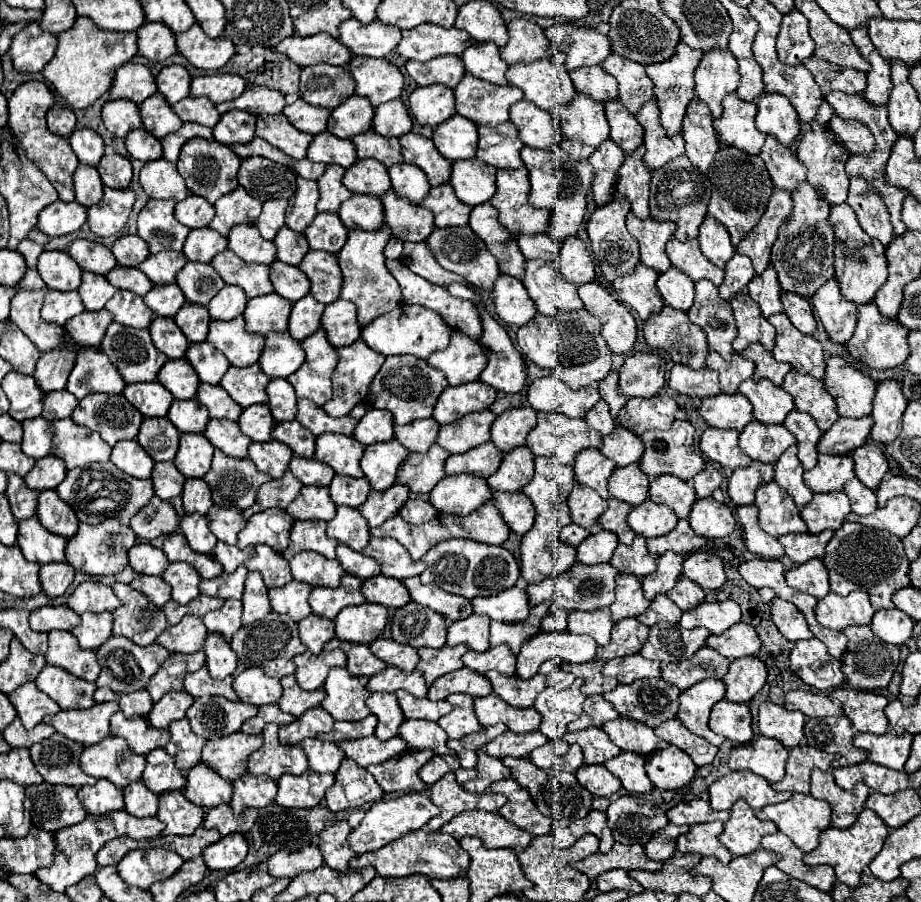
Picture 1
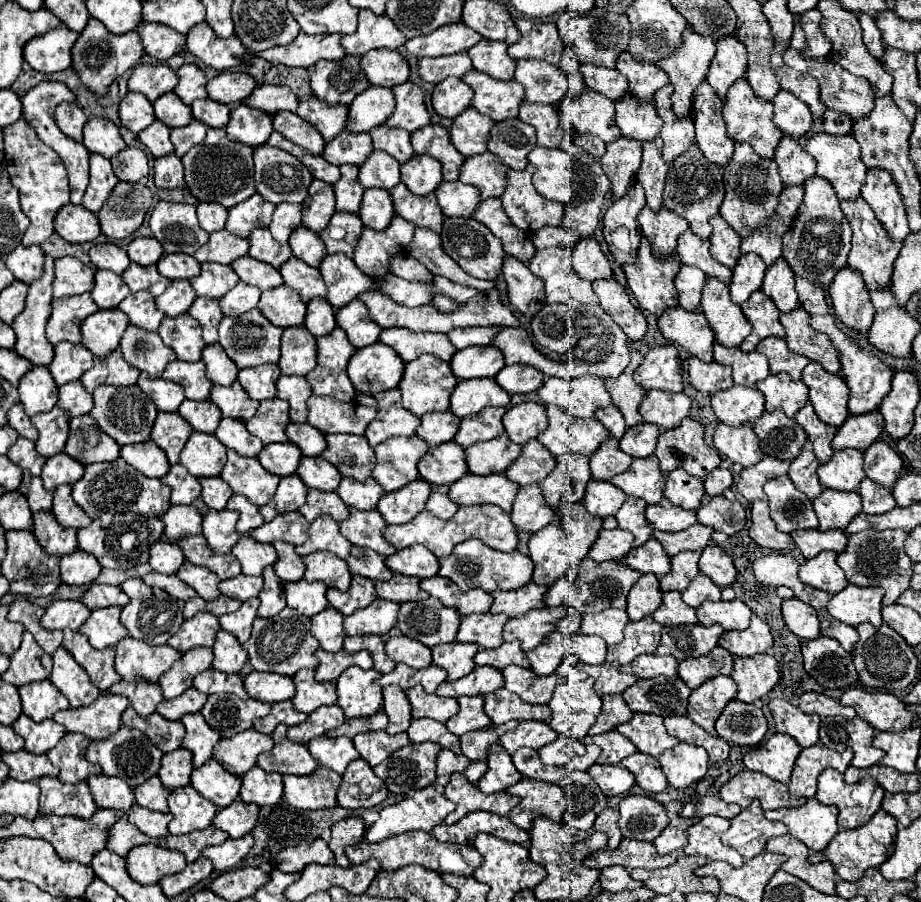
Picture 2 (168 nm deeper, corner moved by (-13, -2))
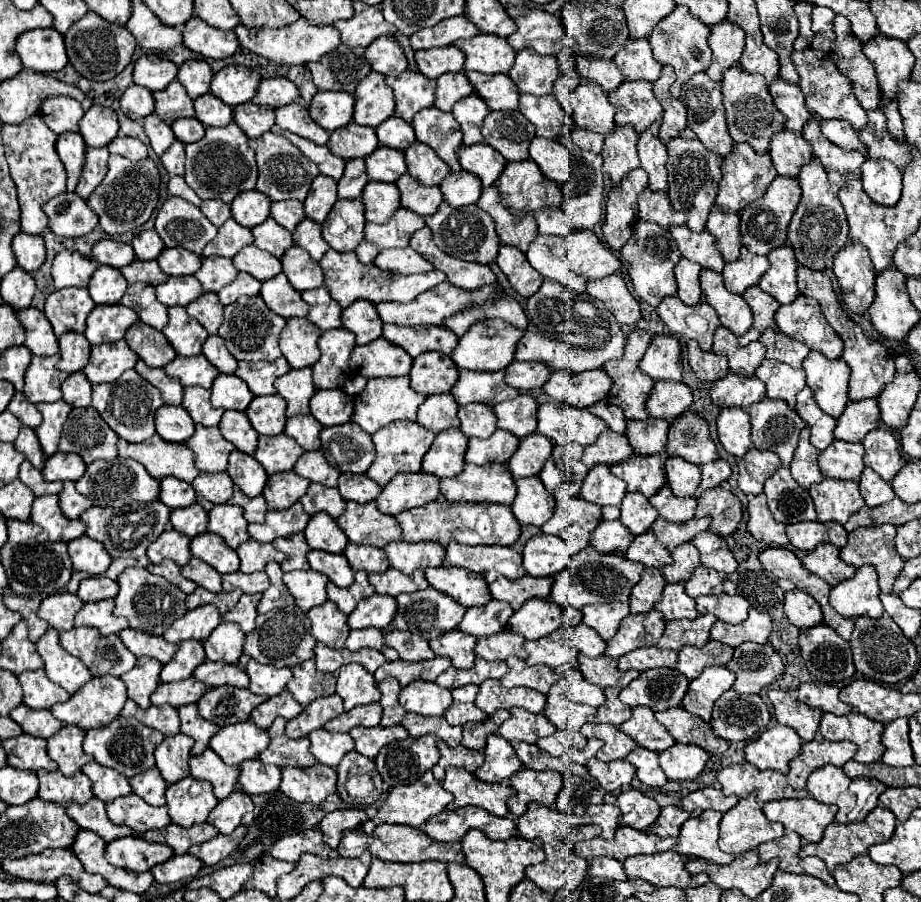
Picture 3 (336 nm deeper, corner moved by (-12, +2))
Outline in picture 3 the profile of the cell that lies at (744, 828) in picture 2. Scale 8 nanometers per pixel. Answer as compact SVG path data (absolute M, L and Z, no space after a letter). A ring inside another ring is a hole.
M755 795L741 799L731 811L723 813L719 847L727 853L741 855L745 851L757 849L761 843L779 839L783 835L781 823L771 823Z

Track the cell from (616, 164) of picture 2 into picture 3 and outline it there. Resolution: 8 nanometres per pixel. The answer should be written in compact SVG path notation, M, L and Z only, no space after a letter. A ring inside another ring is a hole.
M617 125L609 135L605 135L605 145L601 151L603 171L617 185L621 179L639 167L637 157L637 133L629 125Z

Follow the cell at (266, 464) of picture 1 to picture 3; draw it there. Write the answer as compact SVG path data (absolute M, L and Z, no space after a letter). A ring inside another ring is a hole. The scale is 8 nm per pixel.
M283 433L275 437L259 437L259 447L253 453L253 457L259 459L259 463L265 467L267 473L277 473L291 471L301 453L303 447Z

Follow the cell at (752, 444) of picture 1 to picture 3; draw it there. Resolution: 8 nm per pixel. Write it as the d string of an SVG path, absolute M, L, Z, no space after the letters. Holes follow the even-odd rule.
M761 399L747 409L751 417L751 437L757 449L767 449L779 455L781 465L789 467L793 451L797 447L799 431L805 427L801 417L789 409L781 399Z

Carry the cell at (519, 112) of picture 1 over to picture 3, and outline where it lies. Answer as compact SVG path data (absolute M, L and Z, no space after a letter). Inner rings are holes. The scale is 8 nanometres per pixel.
M521 95L519 111L537 127L539 137L557 139L563 121L563 109L555 95Z

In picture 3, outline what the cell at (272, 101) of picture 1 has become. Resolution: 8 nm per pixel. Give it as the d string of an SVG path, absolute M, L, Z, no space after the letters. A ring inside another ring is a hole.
M275 77L275 79L263 79L257 95L251 99L257 105L269 105L273 109L293 103L299 97L299 89L293 81L287 77Z

